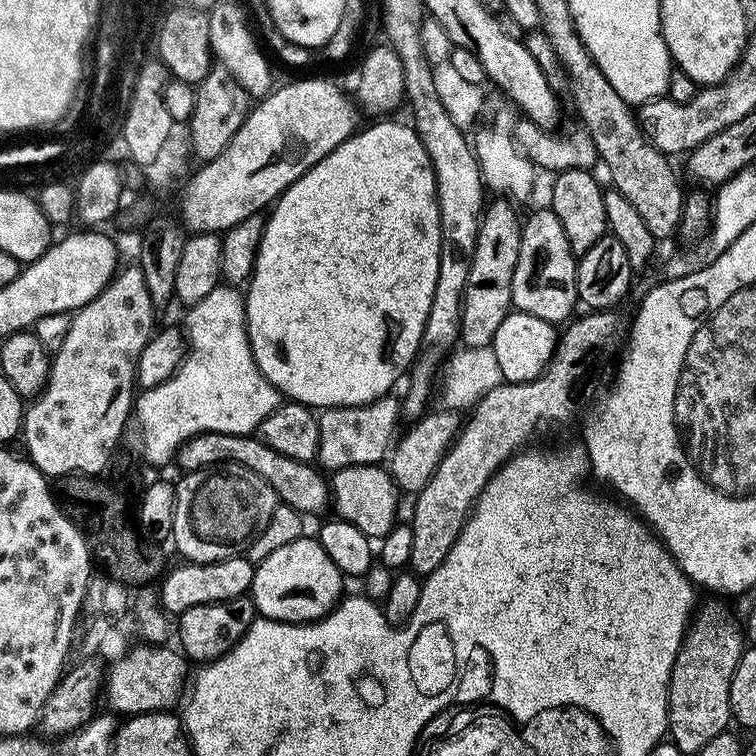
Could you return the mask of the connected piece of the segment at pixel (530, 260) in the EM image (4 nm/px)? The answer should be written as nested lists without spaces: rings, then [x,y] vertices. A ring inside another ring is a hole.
[[[550,207],[532,210],[528,214],[528,220],[526,216],[520,230],[518,260],[512,278],[512,308],[560,326],[573,315],[572,307],[578,304],[577,257],[573,255],[566,232]]]

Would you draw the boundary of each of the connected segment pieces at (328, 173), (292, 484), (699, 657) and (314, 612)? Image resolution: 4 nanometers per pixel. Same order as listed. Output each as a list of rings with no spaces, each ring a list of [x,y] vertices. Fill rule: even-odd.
[[[384,118],[381,124],[372,124],[368,129],[357,131],[349,140],[344,140],[336,147],[333,152],[326,154],[326,158],[322,158],[322,162],[318,162],[310,170],[306,170],[306,174],[302,174],[302,178],[298,178],[293,182],[286,191],[279,196],[271,205],[270,211],[267,213],[264,221],[264,233],[261,235],[260,245],[256,250],[256,258],[253,262],[252,273],[246,281],[246,289],[243,293],[244,298],[244,326],[248,331],[248,345],[252,348],[252,357],[258,366],[258,370],[264,377],[269,380],[275,388],[279,390],[289,401],[297,404],[306,404],[316,410],[326,408],[345,408],[346,406],[362,406],[374,402],[378,398],[389,395],[393,391],[392,387],[400,380],[400,375],[407,373],[411,369],[422,345],[425,343],[424,327],[426,326],[426,318],[430,314],[430,302],[434,298],[434,286],[438,282],[438,262],[440,261],[440,211],[438,210],[438,202],[436,201],[436,179],[432,170],[426,150],[422,146],[422,142],[418,138],[415,127],[404,124],[395,124],[392,120]]]
[[[200,432],[176,449],[175,460],[181,473],[214,468],[217,464],[233,463],[246,466],[254,470],[254,474],[266,478],[269,486],[276,491],[277,497],[290,507],[297,508],[301,514],[320,512],[324,507],[327,509],[330,504],[330,484],[319,467],[311,463],[303,464],[294,458],[286,458],[286,454],[270,450],[270,446],[266,446],[255,435],[235,436],[221,432]]]
[[[702,604],[699,605],[694,619],[685,631],[684,641],[674,658],[668,683],[668,732],[671,742],[684,754],[695,754],[698,750],[702,750],[702,746],[706,746],[710,738],[718,738],[718,734],[722,734],[729,727],[732,720],[730,682],[734,678],[734,670],[746,647],[746,641],[738,631],[737,617],[735,620],[728,613],[726,605]]]
[[[299,536],[294,542],[274,550],[274,554],[270,554],[270,558],[261,564],[255,565],[250,595],[263,619],[309,624],[311,620],[327,616],[340,603],[345,591],[345,577],[338,566],[330,562],[330,554],[322,550],[319,539],[312,537],[311,540],[310,536]]]

